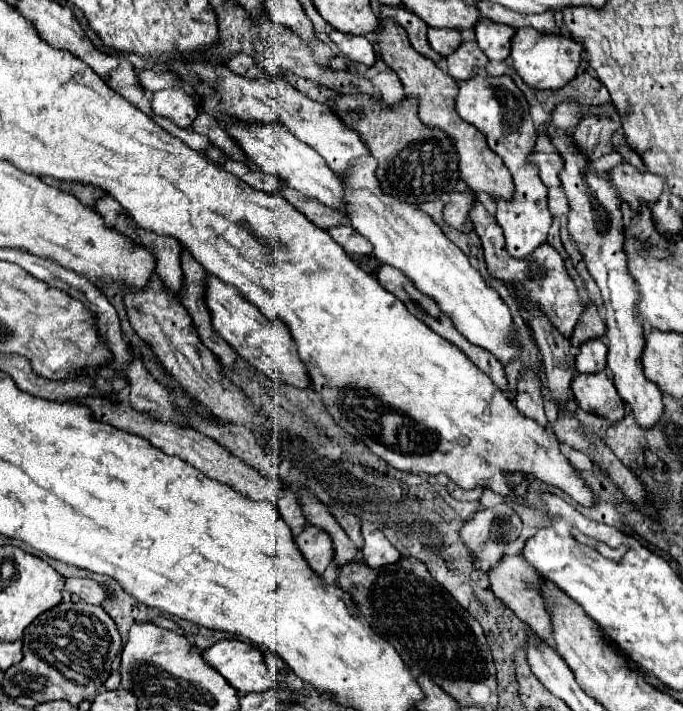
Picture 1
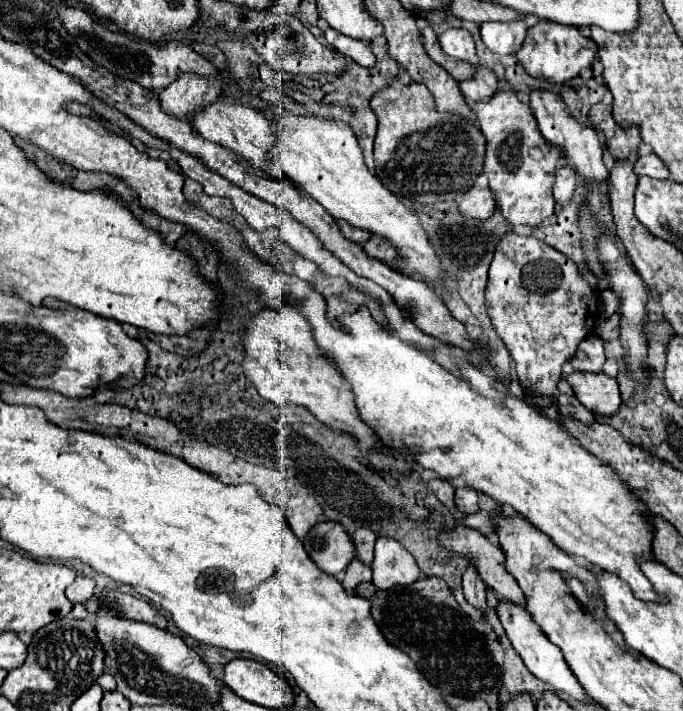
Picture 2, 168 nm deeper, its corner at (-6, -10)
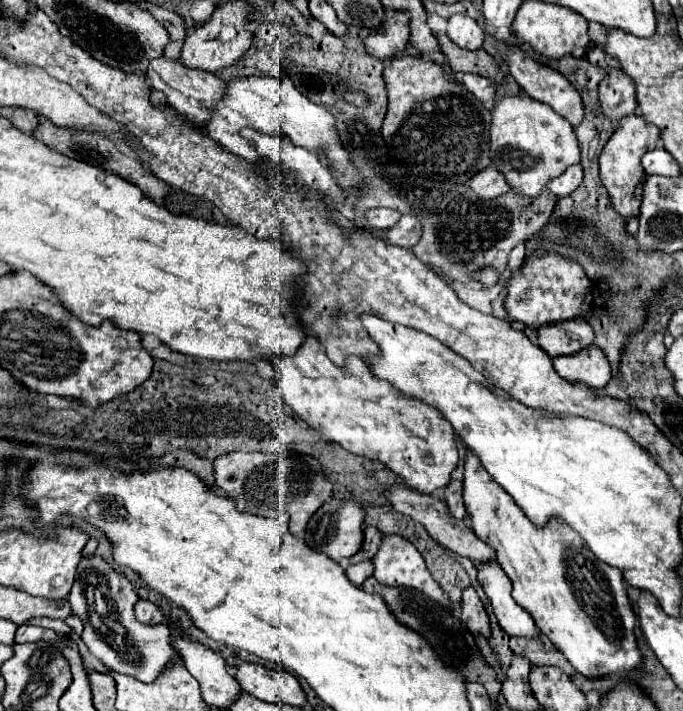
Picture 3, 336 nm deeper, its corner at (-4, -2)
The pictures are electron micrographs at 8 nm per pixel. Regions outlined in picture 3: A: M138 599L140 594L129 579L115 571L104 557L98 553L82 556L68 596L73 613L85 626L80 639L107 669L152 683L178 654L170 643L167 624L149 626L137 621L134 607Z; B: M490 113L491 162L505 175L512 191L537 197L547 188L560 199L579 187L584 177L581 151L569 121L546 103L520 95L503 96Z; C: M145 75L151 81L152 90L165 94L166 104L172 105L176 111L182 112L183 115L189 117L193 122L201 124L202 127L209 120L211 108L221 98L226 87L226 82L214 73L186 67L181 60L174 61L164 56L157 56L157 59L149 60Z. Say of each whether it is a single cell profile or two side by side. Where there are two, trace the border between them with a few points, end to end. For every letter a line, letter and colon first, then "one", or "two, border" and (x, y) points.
A: one
B: two, border (580, 163), (568, 166), (560, 174), (553, 177), (545, 185), (546, 187)
C: one

